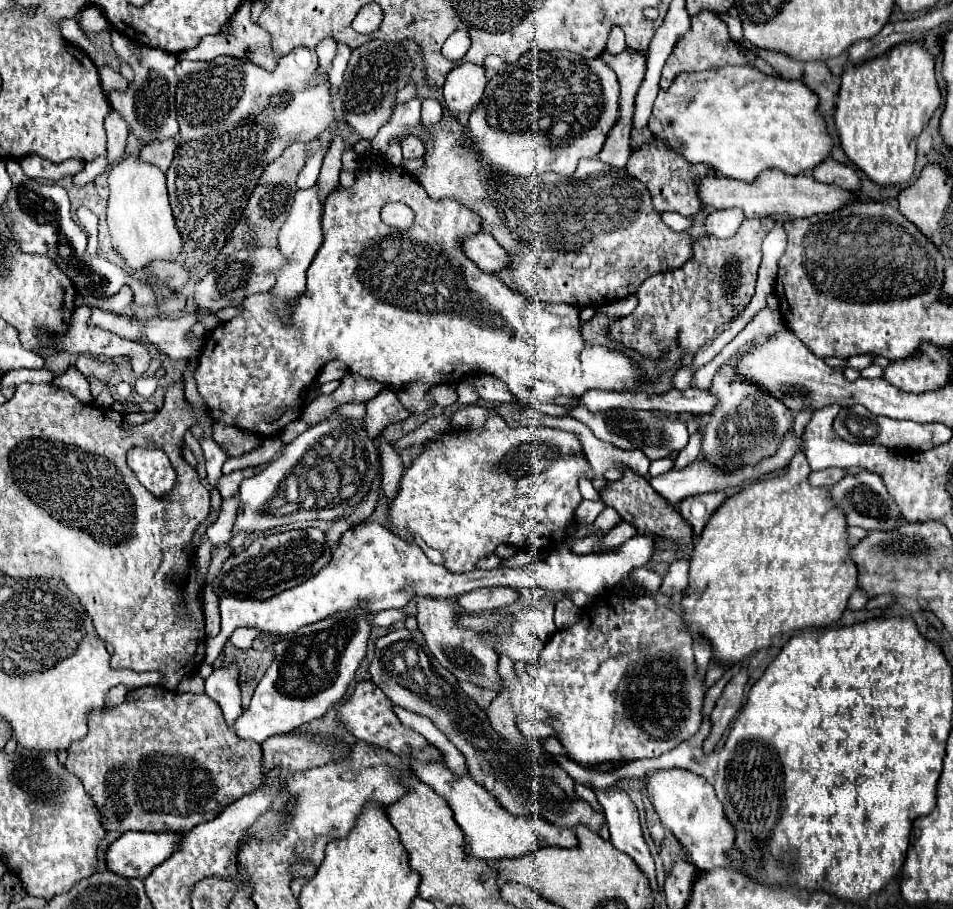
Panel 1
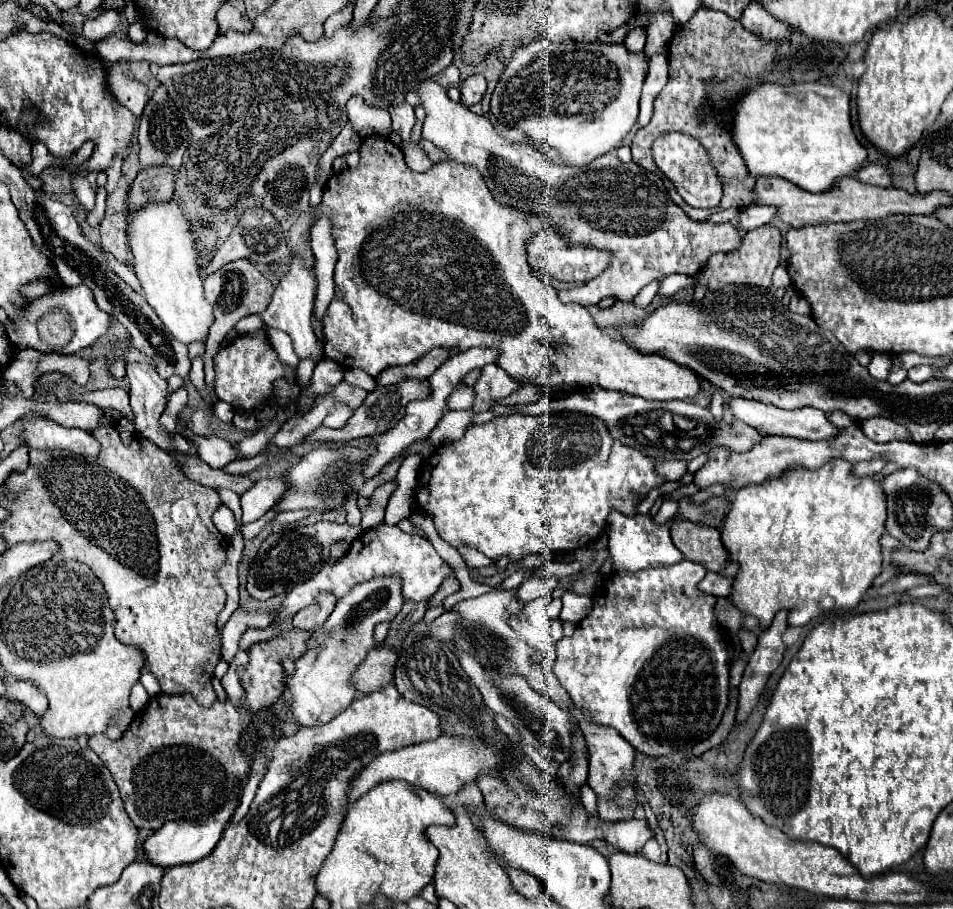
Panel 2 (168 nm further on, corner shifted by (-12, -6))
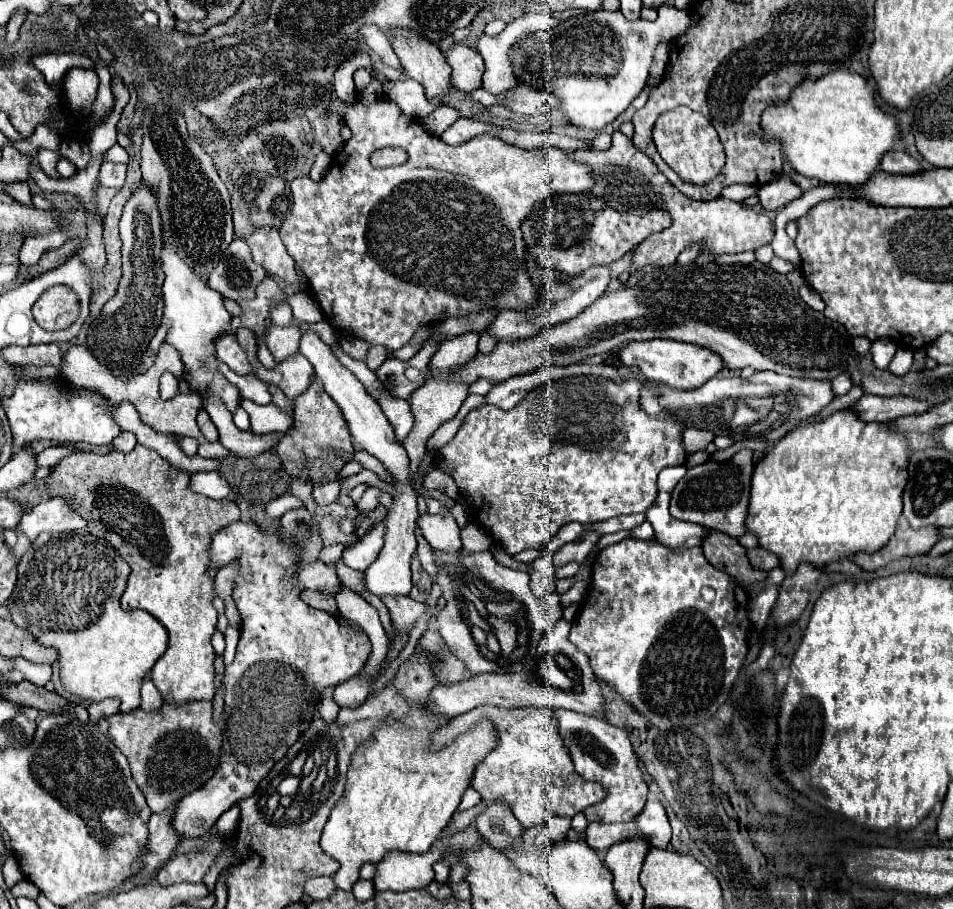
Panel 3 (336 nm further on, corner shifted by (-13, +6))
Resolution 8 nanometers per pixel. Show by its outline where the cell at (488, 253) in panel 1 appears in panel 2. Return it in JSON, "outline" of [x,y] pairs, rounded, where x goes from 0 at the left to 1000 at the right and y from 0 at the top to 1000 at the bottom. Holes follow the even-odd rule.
{"outline":[[[572,249],[568,255],[563,255],[553,268],[553,279],[555,279],[555,293],[559,297],[568,297],[589,310],[616,310],[629,304],[639,293],[641,286],[641,277],[637,275],[599,268],[593,260],[587,257],[582,249]]]}

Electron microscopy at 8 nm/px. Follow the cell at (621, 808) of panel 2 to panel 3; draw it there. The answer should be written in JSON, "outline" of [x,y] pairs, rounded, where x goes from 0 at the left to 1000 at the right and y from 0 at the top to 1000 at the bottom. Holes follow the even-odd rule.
{"outline":[[[581,781],[581,788],[586,790],[586,805],[600,832],[604,849],[613,858],[627,860],[638,869],[632,882],[613,891],[615,900],[619,904],[657,904],[663,902],[663,898],[669,898],[678,884],[680,865],[674,856],[674,847],[669,845],[669,836],[663,827],[659,807],[653,801],[638,796],[636,792],[609,788],[598,781]]]}

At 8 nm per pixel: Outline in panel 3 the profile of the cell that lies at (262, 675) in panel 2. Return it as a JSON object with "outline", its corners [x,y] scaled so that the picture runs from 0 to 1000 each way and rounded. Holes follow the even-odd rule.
{"outline":[[[252,572],[225,587],[220,616],[229,623],[237,623],[241,618],[252,618],[254,623],[243,653],[248,669],[254,678],[254,689],[248,724],[241,733],[237,733],[235,741],[237,803],[231,843],[216,867],[210,867],[201,871],[201,876],[193,876],[193,880],[187,882],[180,898],[180,911],[193,922],[212,922],[241,887],[246,887],[252,878],[264,876],[271,860],[290,840],[288,832],[292,832],[294,836],[300,825],[313,814],[313,796],[319,788],[319,781],[329,779],[334,761],[340,761],[344,755],[353,755],[374,744],[388,722],[388,704],[384,697],[374,697],[365,689],[357,689],[350,678],[319,664],[313,658],[313,653],[317,651],[315,647],[302,647],[302,638],[313,625],[313,607],[315,605],[311,601],[298,601],[283,585],[275,585],[269,576],[256,576]]]}

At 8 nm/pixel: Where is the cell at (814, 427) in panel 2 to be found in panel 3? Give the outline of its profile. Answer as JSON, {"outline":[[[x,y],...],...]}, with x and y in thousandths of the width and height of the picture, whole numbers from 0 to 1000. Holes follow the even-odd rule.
{"outline":[[[905,436],[890,451],[896,451],[905,464],[911,464],[911,466],[921,464],[921,466],[925,466],[925,464],[940,462],[944,458],[965,455],[965,453],[972,453],[976,449],[978,447],[974,447],[967,440],[949,440],[949,436],[944,436],[944,440],[925,438],[925,436]]]}

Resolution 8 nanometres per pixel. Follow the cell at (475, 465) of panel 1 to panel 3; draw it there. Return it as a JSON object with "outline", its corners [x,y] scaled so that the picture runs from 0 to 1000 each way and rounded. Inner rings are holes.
{"outline":[[[607,414],[607,416],[590,416],[590,418],[581,418],[569,427],[558,429],[541,449],[537,449],[535,453],[523,451],[520,447],[508,444],[504,449],[497,449],[485,471],[481,473],[481,477],[474,482],[474,486],[470,486],[462,497],[460,497],[460,508],[462,508],[462,517],[466,517],[468,521],[472,521],[483,539],[483,543],[487,543],[491,548],[491,554],[495,559],[497,572],[525,598],[529,601],[529,605],[539,612],[552,603],[569,603],[577,592],[581,592],[586,587],[586,583],[596,576],[596,574],[609,574],[609,576],[623,576],[623,574],[632,574],[644,568],[653,568],[653,565],[669,565],[676,563],[680,559],[680,554],[684,554],[684,550],[688,548],[688,526],[697,515],[703,513],[716,513],[720,508],[720,499],[716,493],[716,466],[711,464],[709,458],[705,458],[703,453],[695,453],[693,458],[676,458],[676,453],[672,453],[672,449],[667,449],[667,436],[672,433],[672,420],[669,418],[659,418],[659,422],[655,422],[655,427],[646,427],[646,422],[638,420],[638,418],[625,418],[625,416],[615,416],[615,414]]]}

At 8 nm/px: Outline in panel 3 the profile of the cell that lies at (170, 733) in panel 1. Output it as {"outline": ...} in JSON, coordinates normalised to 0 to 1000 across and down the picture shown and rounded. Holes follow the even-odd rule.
{"outline":[[[195,772],[191,777],[172,774],[168,781],[151,783],[149,779],[143,779],[134,785],[120,785],[113,790],[115,803],[113,810],[120,816],[120,821],[134,834],[141,860],[145,862],[147,871],[151,873],[155,887],[159,893],[170,895],[174,889],[191,880],[195,873],[199,873],[206,867],[212,867],[229,847],[231,836],[231,823],[233,823],[233,794],[225,794],[222,790],[222,772]]]}

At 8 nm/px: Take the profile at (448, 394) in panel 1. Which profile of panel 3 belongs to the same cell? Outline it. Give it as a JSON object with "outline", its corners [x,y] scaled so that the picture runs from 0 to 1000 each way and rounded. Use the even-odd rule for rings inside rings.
{"outline":[[[508,364],[506,365],[502,377],[502,388],[505,389],[513,389],[517,386],[517,384],[519,383],[522,376],[520,376],[520,372],[518,372],[518,370],[514,370],[514,367],[512,367],[512,365]]]}

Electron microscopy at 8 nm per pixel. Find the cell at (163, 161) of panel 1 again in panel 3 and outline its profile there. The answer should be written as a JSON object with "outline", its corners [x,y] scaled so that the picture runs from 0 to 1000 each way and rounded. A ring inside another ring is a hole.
{"outline":[[[153,200],[139,211],[136,220],[130,227],[126,240],[126,262],[128,262],[128,308],[124,321],[113,330],[101,352],[92,361],[92,383],[118,407],[120,414],[141,414],[143,405],[149,400],[155,376],[159,374],[164,361],[170,352],[170,326],[168,312],[172,301],[168,299],[168,233],[164,222],[164,211]],[[132,337],[136,337],[136,348],[132,348]]]}

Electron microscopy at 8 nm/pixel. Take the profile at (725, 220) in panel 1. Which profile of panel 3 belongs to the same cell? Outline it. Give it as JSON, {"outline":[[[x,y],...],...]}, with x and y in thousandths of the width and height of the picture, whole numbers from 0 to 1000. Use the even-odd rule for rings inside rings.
{"outline":[[[818,194],[806,202],[802,202],[795,211],[795,218],[797,218],[797,227],[806,233],[812,233],[812,231],[818,231],[823,229],[827,222],[839,218],[842,209],[825,194]]]}

